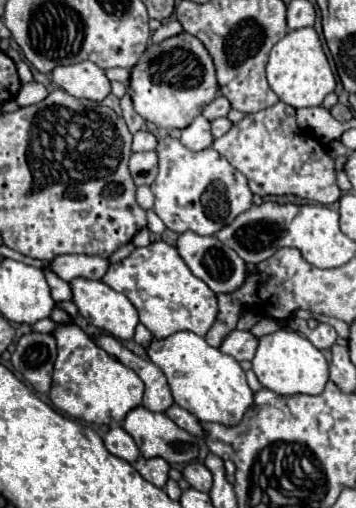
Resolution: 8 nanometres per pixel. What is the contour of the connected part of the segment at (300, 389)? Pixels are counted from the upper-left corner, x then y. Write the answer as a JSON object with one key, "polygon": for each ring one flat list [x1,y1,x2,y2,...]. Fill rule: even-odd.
{"polygon":[[279,328,277,332,259,338,259,346,253,358,253,372,265,388,281,396,291,396,291,394,315,396,323,392,329,380,329,364,325,354,319,348,315,348,305,336,287,328]]}

